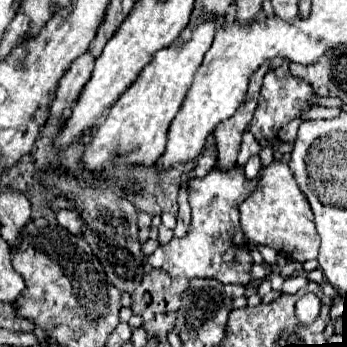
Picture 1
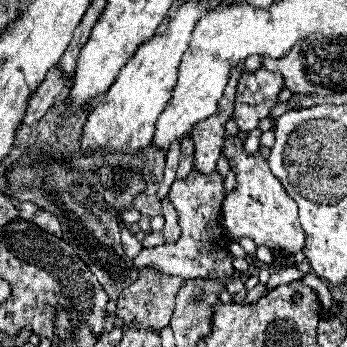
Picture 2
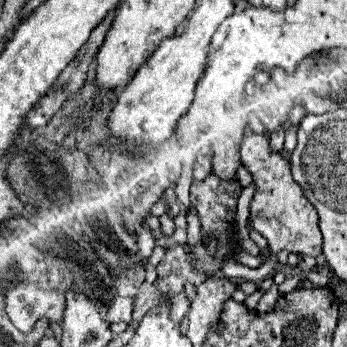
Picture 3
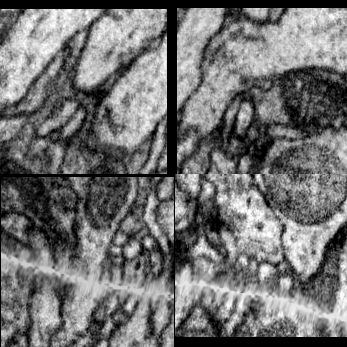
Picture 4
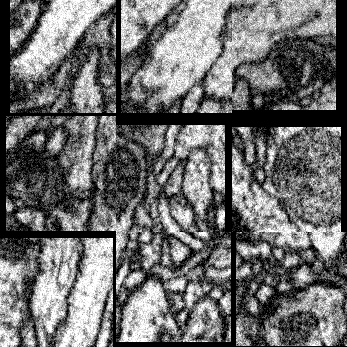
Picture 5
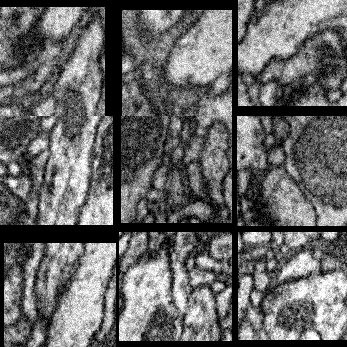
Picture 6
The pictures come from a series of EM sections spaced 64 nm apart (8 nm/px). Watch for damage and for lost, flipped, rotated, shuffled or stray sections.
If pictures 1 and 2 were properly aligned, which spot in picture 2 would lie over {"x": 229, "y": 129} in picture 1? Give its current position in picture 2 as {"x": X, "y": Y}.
{"x": 210, "y": 126}

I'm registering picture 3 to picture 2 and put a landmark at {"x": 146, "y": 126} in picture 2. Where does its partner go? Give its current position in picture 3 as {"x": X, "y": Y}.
{"x": 159, "y": 130}

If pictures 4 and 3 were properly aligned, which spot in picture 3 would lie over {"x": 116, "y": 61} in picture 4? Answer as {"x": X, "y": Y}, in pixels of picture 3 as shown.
{"x": 143, "y": 46}

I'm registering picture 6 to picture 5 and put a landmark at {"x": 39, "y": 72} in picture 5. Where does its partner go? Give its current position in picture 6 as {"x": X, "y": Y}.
{"x": 36, "y": 56}

